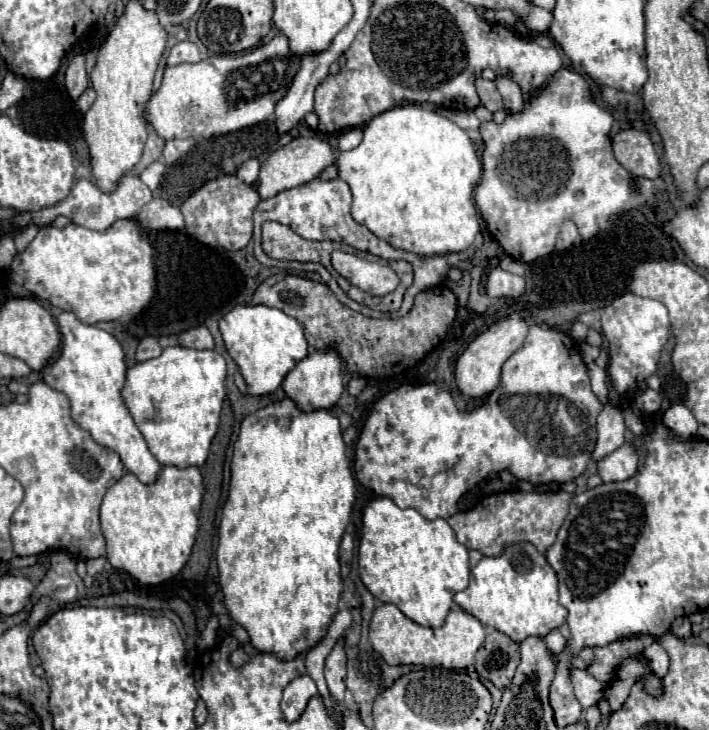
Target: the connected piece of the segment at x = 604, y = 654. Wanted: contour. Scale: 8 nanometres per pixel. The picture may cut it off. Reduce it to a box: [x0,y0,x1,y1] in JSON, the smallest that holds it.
[588,635,654,681]

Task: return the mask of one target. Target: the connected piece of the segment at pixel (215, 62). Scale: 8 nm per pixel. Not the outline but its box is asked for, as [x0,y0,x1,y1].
[146,35,300,139]

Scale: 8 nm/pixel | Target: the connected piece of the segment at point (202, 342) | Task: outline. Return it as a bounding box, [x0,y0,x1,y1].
[178,325,214,349]

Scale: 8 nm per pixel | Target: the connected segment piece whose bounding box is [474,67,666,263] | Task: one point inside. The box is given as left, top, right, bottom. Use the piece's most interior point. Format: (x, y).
(553, 161)

